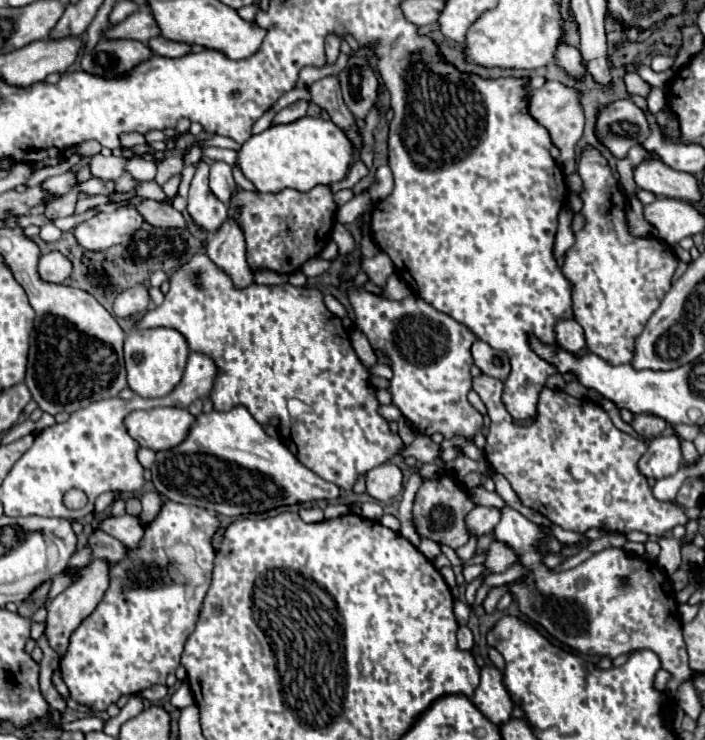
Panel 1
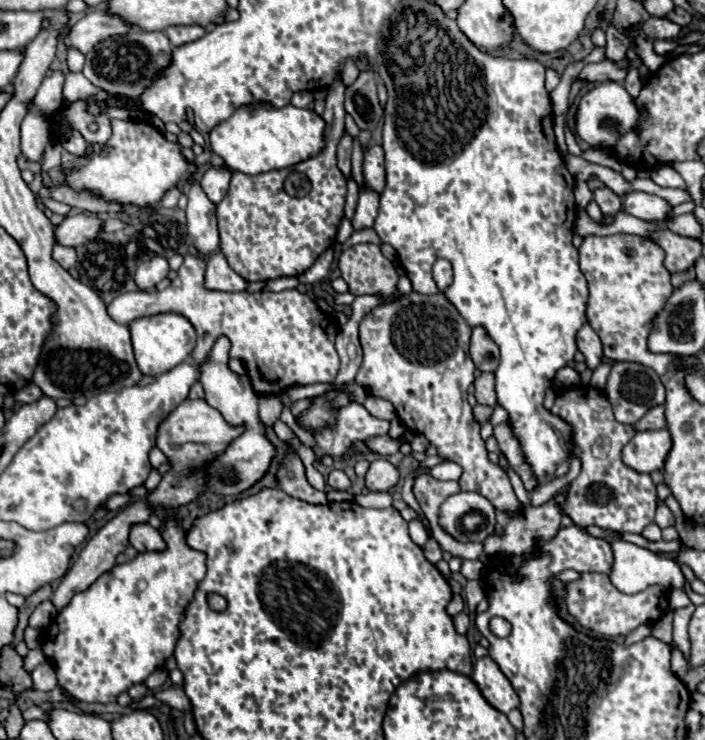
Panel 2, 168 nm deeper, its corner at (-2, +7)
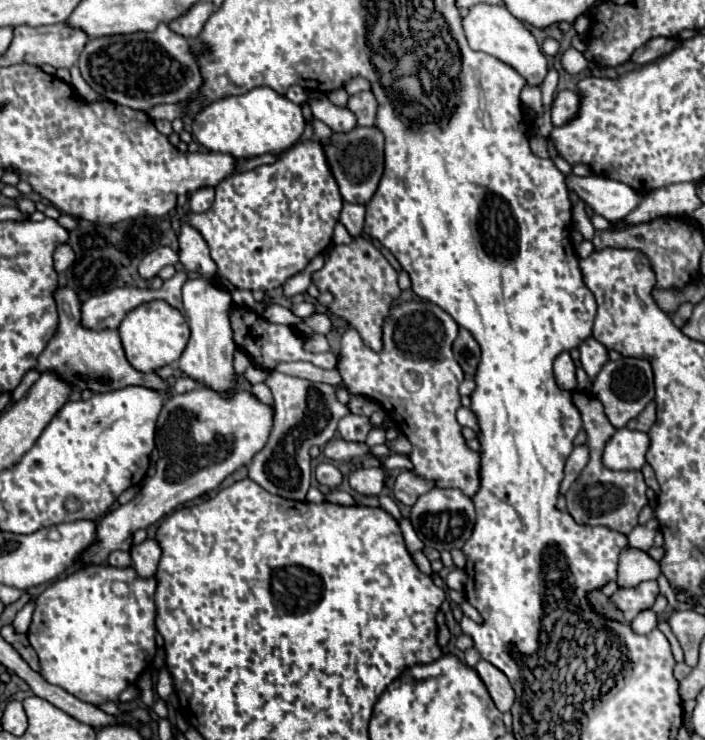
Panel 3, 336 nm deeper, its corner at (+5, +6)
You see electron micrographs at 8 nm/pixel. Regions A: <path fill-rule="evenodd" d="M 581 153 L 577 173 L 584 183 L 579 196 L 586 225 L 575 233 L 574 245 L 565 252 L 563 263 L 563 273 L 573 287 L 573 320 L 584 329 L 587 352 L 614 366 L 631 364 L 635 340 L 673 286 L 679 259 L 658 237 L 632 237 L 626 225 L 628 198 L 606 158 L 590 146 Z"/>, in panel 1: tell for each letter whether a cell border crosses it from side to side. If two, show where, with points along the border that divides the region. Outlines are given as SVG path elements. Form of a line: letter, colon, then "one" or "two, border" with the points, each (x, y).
A: one

